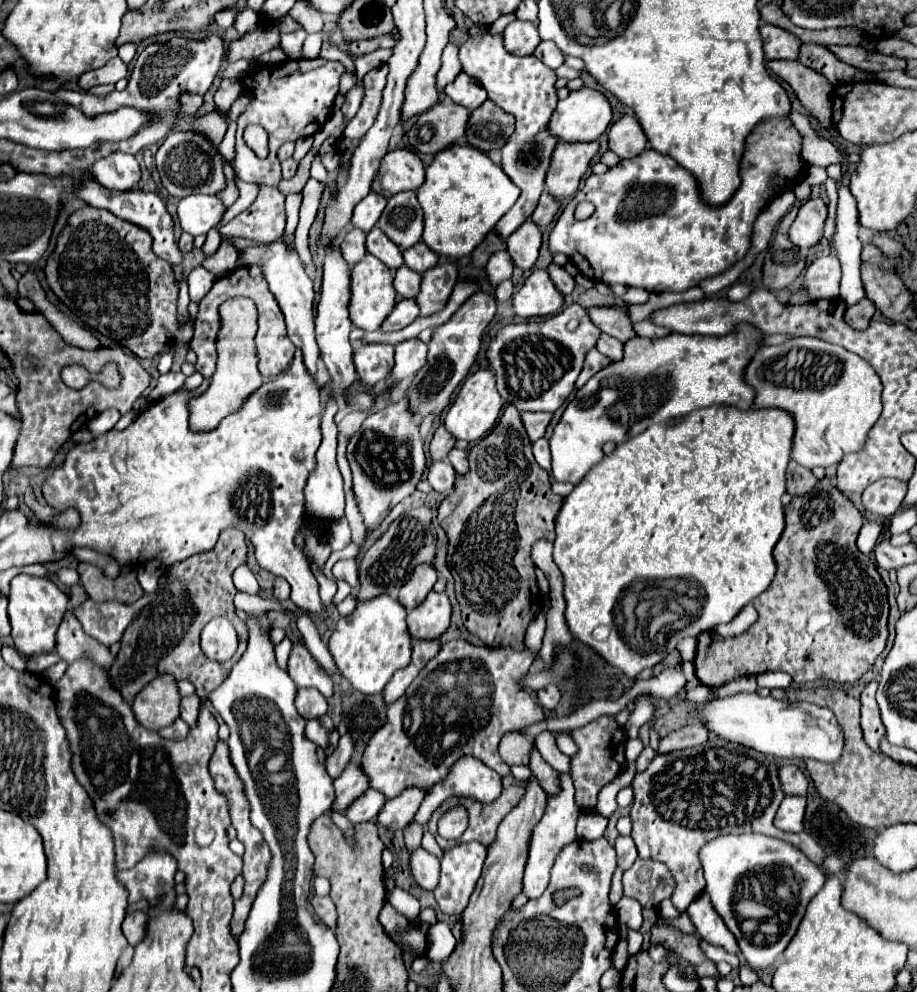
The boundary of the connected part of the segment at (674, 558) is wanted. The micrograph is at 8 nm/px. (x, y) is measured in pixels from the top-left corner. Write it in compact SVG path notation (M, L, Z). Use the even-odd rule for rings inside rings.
M715 405L715 407L693 411L691 415L679 421L657 423L655 427L649 427L647 431L639 433L635 439L629 439L627 443L619 443L611 455L607 455L601 463L591 467L591 471L573 489L573 493L565 497L555 523L557 537L555 537L553 561L563 573L563 587L567 601L565 621L571 635L579 639L583 645L591 647L609 665L621 669L629 679L633 679L643 669L655 667L665 657L665 651L669 655L671 649L675 649L681 639L697 637L699 633L709 631L721 623L729 623L747 603L751 603L757 595L761 595L771 585L777 571L773 559L773 547L779 541L785 527L781 497L785 493L785 471L789 465L793 431L795 425L791 421L791 415L781 409L739 411L733 407ZM663 601L665 601L665 609L659 611L659 605L663 605ZM599 625L609 627L609 637L605 641L597 641L593 637L593 631Z

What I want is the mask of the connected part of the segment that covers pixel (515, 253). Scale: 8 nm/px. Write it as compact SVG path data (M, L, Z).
M525 221L521 227L513 231L511 237L507 237L507 251L511 253L515 265L523 271L529 271L537 257L541 247L541 227L533 221Z

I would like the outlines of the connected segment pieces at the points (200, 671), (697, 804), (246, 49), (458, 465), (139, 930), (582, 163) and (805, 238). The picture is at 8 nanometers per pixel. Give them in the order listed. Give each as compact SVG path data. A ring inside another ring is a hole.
M225 529L215 545L215 551L193 555L183 563L175 563L167 569L169 575L169 591L159 595L149 603L137 621L125 629L121 639L121 651L115 657L115 663L107 667L111 685L123 695L127 703L155 677L159 675L173 675L175 679L187 679L195 685L195 695L205 699L213 689L217 689L231 667L241 659L247 649L249 631L247 625L235 615L233 597L237 593L233 585L233 571L247 561L247 545L245 537L239 529ZM215 617L227 617L237 635L239 635L239 649L237 655L229 661L211 661L203 655L199 647L199 631Z
M713 739L713 741L707 741L707 745L701 751L687 749L687 751L677 751L669 755L655 755L647 771L635 775L633 791L635 791L635 801L631 807L631 819L633 819L631 837L637 845L639 859L659 861L669 867L675 879L675 897L671 897L671 901L679 913L685 913L691 901L697 899L699 893L703 893L705 877L703 877L703 867L699 863L699 849L719 835L753 831L753 833L769 835L769 837L779 837L799 847L819 869L823 869L823 861L827 855L809 833L805 831L803 833L783 833L773 825L773 813L777 811L785 795L781 789L781 781L777 777L775 759L759 751L753 751L743 745L723 741L723 739Z
M269 25L266 30L259 29L252 33L239 35L235 41L231 41L227 47L227 59L229 63L239 59L259 59L265 51L273 49L280 43L280 32L274 25Z
M453 449L449 453L449 461L451 461L451 465L455 467L457 473L467 473L469 465L467 465L467 453L463 449Z
M131 913L125 917L123 921L123 933L129 941L129 945L137 945L143 941L145 933L147 933L147 923L149 923L149 915L147 913Z
M599 141L595 143L559 143L551 157L551 167L547 171L547 191L557 199L571 197L581 177L585 175L591 159L599 151Z
M821 197L809 199L801 205L791 229L789 239L797 247L813 247L823 237L823 225L827 219L827 205Z

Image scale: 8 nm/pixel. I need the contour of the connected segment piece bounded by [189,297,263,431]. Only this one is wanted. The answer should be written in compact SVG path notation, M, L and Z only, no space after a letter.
M229 299L219 309L223 327L219 331L219 359L217 371L211 377L211 383L203 395L191 399L189 403L189 423L191 431L211 431L219 427L221 419L239 411L243 403L263 385L263 379L257 369L257 355L253 335L257 331L257 311L251 299Z

